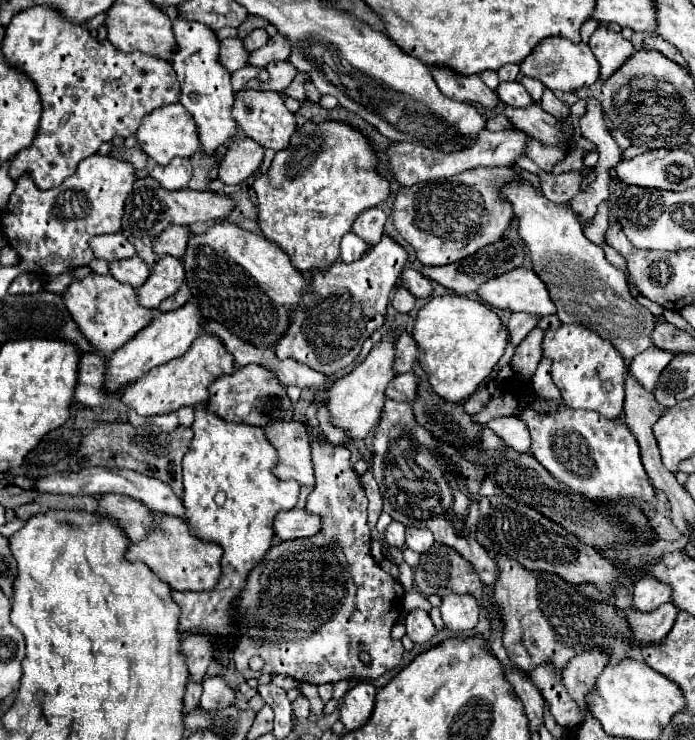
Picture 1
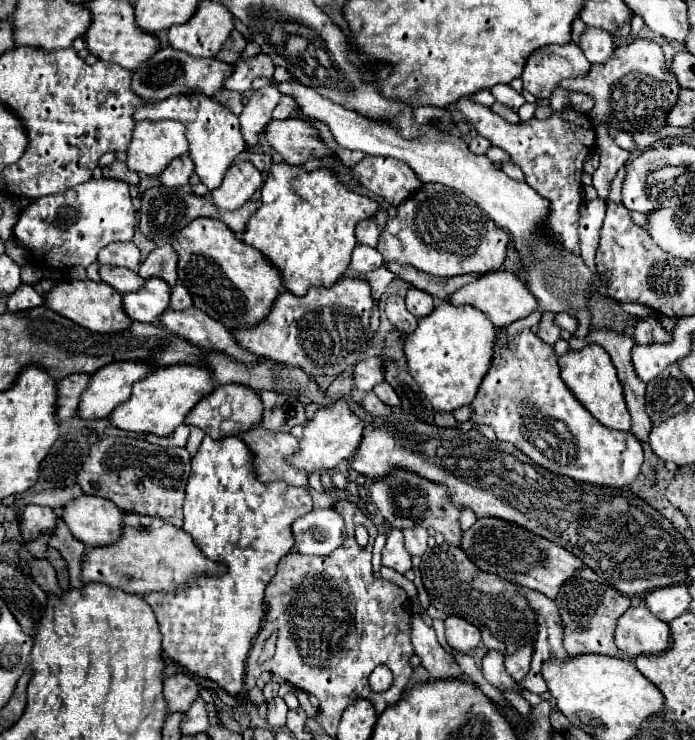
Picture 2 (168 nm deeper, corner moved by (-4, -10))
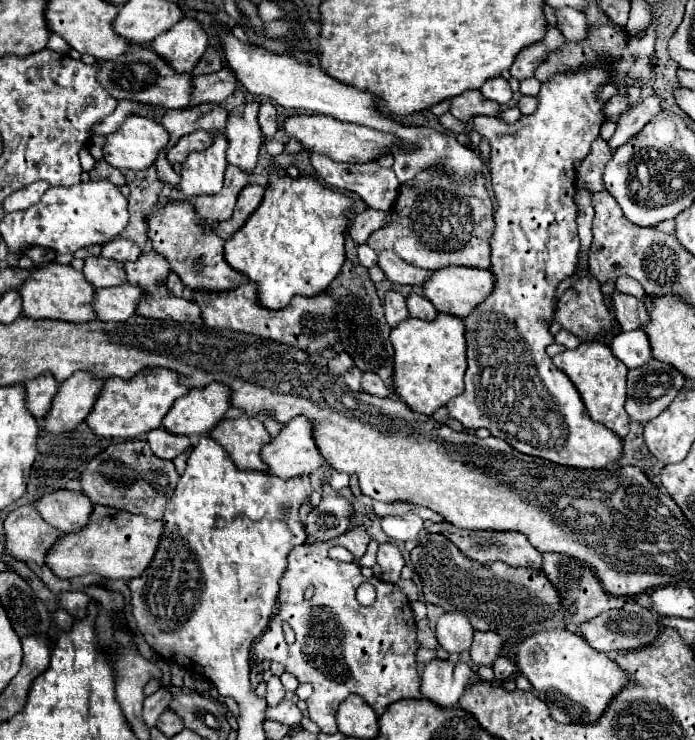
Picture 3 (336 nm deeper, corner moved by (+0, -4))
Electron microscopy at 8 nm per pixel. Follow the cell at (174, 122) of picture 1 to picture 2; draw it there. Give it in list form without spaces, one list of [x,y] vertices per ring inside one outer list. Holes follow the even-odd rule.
[[[143,120],[137,122],[133,128],[133,138],[129,142],[127,150],[127,166],[129,170],[137,174],[147,174],[147,176],[159,176],[173,158],[183,156],[189,152],[189,142],[185,140],[185,126],[175,120]]]

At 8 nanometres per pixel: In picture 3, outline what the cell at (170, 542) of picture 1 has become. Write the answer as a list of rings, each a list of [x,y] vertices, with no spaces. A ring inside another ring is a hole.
[[[95,506],[93,518],[89,520],[89,528],[85,528],[85,532],[63,534],[61,544],[57,544],[53,552],[49,552],[47,564],[63,580],[85,574],[121,580],[139,578],[153,562],[163,530],[163,520],[149,520],[145,516],[137,516],[131,512]]]

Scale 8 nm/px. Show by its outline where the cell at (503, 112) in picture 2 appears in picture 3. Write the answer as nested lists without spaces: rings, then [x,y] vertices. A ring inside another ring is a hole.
[[[465,90],[461,96],[451,100],[451,114],[457,120],[471,120],[473,116],[497,116],[501,104],[487,100],[479,90]]]

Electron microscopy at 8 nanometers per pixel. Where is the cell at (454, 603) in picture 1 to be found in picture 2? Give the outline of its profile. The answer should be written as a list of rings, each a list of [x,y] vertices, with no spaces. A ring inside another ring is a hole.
[[[449,616],[445,620],[445,636],[449,646],[457,652],[469,652],[481,642],[481,632],[459,616]]]

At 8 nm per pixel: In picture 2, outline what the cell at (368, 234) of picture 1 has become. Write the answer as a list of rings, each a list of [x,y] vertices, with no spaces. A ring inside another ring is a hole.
[[[367,218],[367,220],[361,220],[357,224],[357,230],[355,230],[355,236],[357,236],[357,242],[359,244],[367,244],[367,246],[377,246],[377,240],[379,240],[379,234],[383,232],[383,226],[377,224],[373,218]]]

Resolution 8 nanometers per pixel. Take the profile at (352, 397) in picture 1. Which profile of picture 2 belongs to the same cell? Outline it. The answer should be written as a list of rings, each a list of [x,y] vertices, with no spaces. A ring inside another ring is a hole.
[[[337,402],[337,406],[333,408],[323,408],[315,412],[311,422],[303,428],[303,436],[299,440],[297,452],[289,456],[287,462],[307,474],[333,470],[341,460],[349,460],[355,454],[361,436],[363,436],[363,422],[351,412],[349,406],[345,406],[345,402]]]

